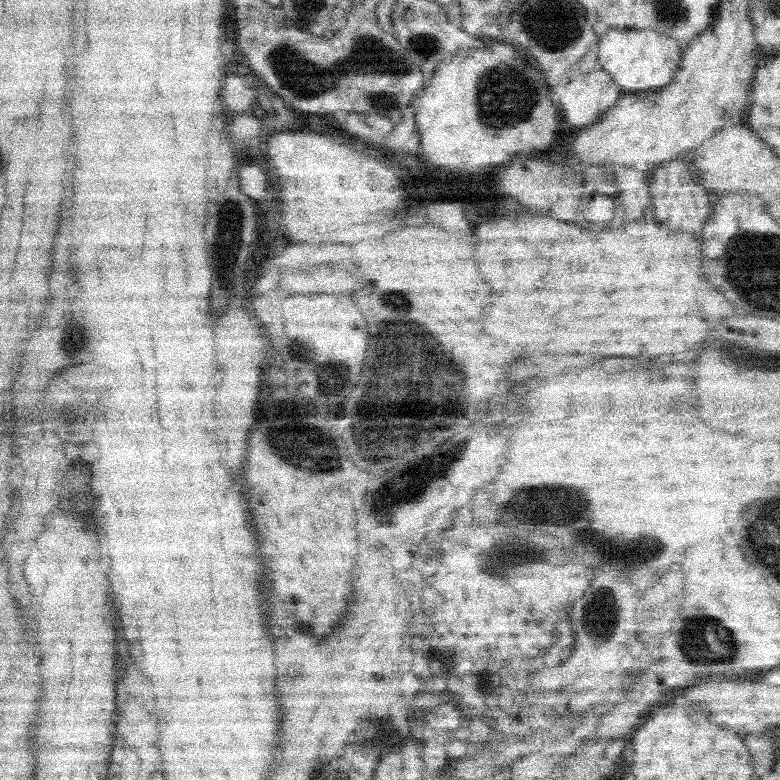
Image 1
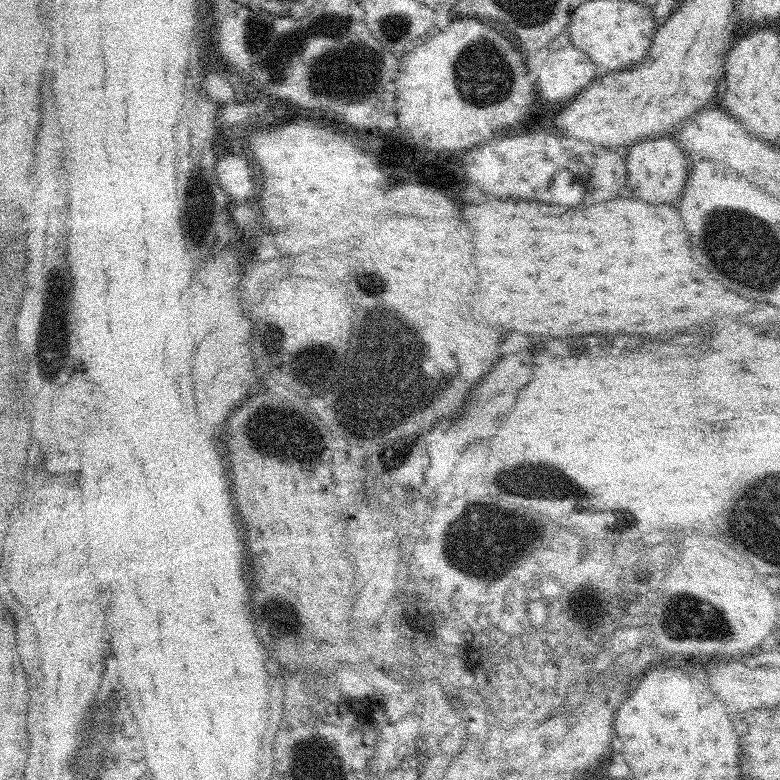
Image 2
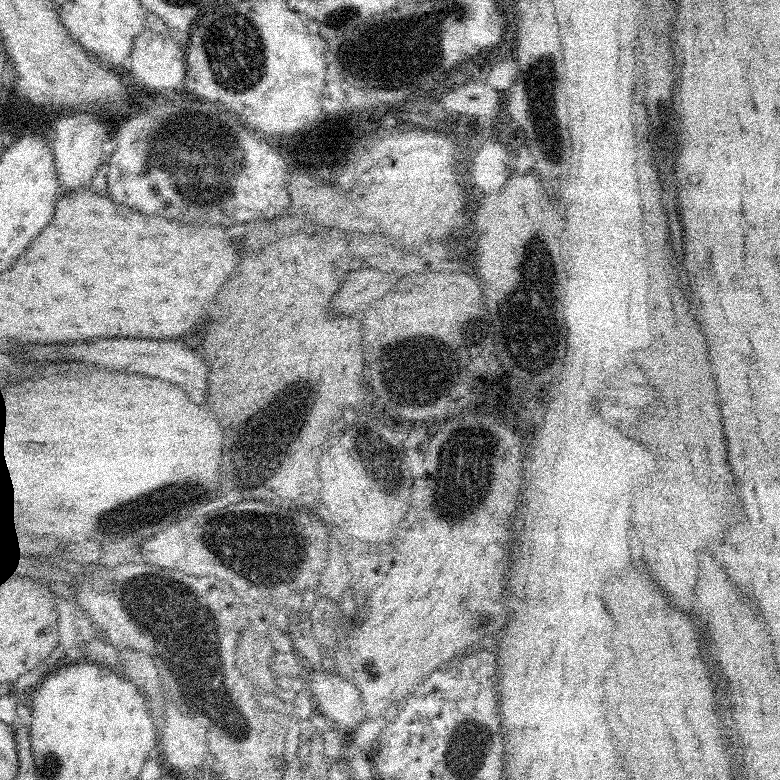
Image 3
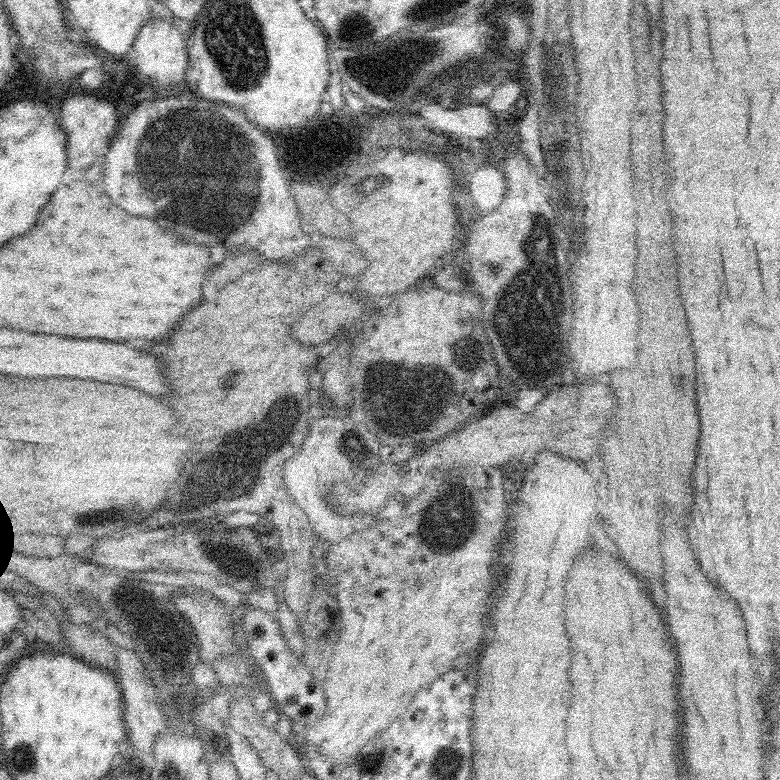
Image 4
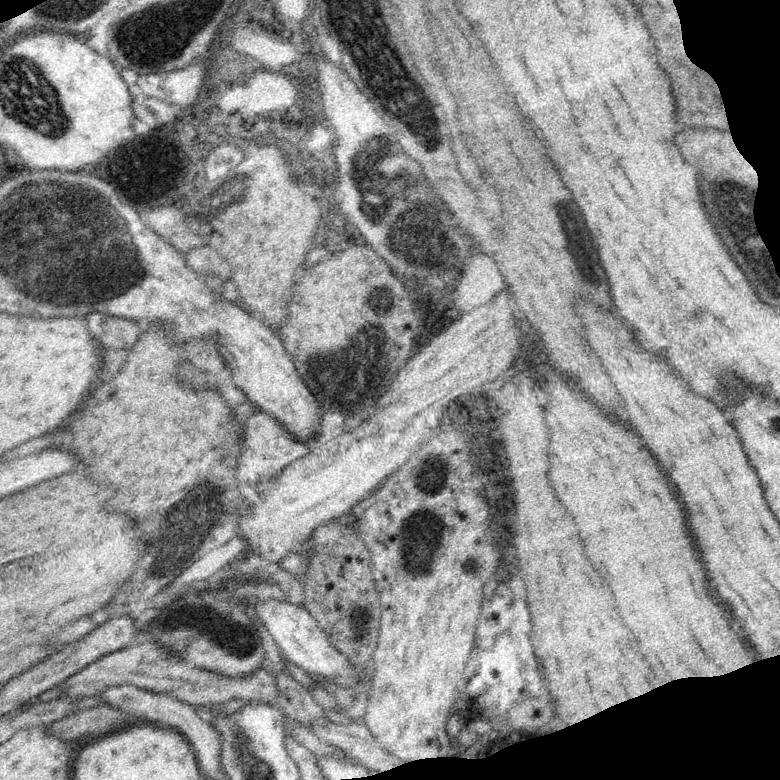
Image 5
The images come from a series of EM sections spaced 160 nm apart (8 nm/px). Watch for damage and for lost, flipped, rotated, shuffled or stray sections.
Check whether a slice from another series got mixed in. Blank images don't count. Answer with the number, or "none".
none

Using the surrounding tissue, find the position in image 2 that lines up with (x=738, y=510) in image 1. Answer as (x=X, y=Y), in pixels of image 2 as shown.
(x=718, y=489)

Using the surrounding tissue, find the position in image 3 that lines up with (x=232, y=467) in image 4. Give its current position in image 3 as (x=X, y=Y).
(x=239, y=457)

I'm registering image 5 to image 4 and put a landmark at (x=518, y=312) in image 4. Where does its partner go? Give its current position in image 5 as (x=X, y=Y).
(x=414, y=244)

